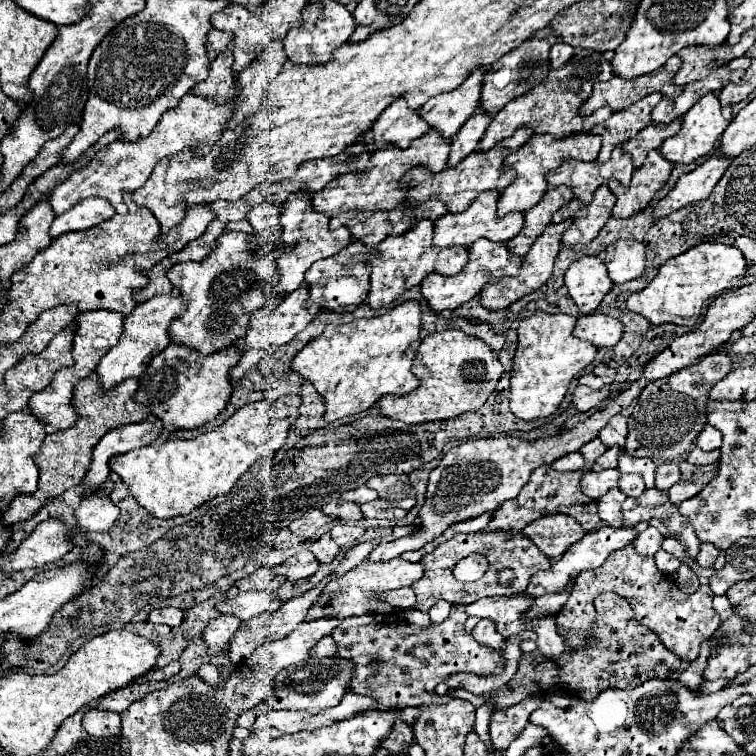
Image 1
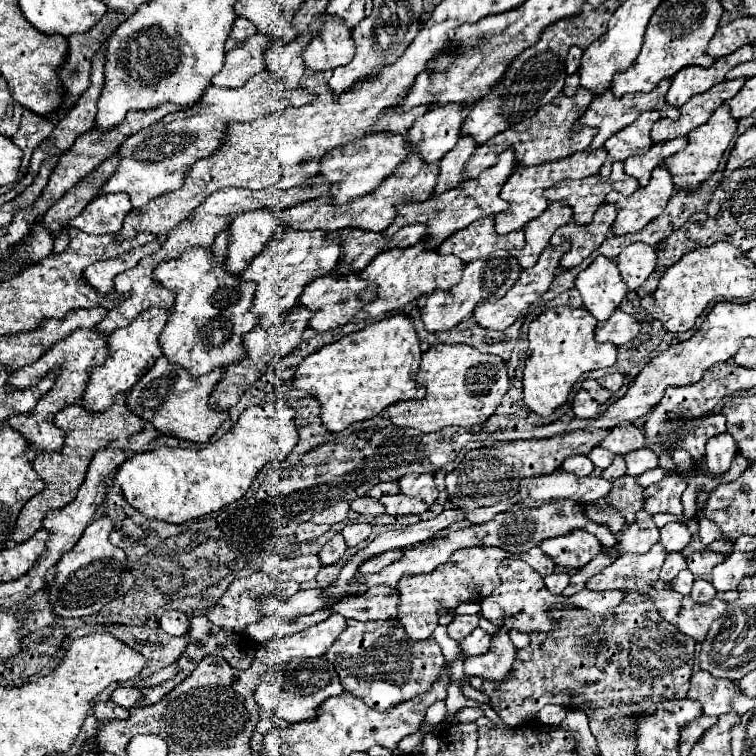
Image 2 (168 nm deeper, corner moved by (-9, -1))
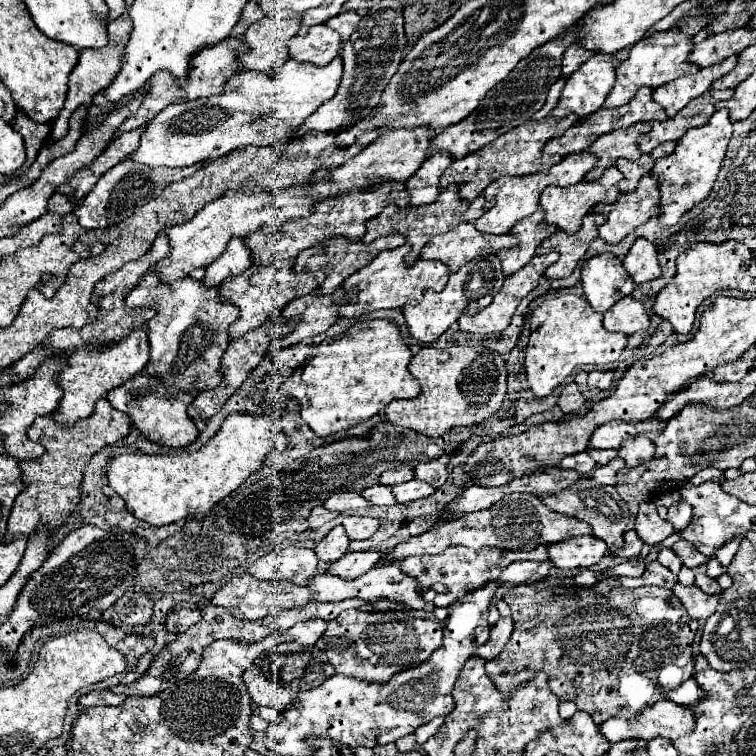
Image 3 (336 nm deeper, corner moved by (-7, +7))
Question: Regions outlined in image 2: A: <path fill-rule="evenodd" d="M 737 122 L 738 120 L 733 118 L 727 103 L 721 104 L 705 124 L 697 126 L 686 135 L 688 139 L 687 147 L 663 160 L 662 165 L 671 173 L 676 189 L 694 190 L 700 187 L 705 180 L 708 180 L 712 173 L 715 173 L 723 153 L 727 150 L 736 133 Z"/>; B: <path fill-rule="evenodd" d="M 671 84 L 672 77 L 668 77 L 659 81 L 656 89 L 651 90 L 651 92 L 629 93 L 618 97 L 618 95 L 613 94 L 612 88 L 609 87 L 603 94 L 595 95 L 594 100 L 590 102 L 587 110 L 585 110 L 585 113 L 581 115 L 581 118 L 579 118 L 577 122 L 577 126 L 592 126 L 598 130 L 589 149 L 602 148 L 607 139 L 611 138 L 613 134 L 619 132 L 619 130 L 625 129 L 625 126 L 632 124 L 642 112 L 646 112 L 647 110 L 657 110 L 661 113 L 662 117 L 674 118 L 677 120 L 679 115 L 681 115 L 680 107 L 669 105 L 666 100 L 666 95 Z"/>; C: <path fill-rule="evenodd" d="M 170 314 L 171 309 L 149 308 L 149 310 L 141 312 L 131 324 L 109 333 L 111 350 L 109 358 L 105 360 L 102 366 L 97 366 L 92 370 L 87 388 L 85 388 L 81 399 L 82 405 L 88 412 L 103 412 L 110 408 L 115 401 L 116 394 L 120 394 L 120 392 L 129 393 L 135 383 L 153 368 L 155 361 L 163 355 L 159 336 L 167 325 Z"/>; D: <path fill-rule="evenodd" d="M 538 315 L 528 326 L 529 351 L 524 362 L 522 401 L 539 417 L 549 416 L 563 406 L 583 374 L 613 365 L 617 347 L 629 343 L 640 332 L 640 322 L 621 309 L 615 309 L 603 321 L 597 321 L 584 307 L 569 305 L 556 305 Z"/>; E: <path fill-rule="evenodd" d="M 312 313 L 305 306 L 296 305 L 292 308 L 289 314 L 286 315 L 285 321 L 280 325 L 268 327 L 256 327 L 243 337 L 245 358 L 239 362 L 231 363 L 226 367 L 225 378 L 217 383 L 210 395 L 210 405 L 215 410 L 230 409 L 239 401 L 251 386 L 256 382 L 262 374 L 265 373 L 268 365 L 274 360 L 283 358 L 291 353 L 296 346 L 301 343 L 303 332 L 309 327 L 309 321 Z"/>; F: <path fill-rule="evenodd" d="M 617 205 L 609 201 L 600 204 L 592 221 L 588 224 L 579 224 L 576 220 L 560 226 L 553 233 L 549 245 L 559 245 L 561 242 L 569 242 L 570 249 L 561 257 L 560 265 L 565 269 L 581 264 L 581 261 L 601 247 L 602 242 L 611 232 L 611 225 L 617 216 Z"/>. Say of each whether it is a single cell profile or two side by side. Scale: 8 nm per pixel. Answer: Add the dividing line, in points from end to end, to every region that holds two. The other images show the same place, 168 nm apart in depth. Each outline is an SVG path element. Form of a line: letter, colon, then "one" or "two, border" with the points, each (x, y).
A: one
B: one
C: one
D: two, border (598, 321), (593, 331), (594, 339), (599, 342), (611, 342), (616, 347)
E: one
F: one

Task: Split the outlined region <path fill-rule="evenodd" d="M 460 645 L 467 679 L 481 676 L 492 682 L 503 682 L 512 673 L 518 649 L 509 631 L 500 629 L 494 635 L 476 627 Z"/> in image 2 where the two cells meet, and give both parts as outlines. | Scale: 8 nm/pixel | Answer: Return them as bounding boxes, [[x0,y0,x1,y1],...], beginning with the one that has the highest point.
[[460,627,494,657],[464,629,518,682]]

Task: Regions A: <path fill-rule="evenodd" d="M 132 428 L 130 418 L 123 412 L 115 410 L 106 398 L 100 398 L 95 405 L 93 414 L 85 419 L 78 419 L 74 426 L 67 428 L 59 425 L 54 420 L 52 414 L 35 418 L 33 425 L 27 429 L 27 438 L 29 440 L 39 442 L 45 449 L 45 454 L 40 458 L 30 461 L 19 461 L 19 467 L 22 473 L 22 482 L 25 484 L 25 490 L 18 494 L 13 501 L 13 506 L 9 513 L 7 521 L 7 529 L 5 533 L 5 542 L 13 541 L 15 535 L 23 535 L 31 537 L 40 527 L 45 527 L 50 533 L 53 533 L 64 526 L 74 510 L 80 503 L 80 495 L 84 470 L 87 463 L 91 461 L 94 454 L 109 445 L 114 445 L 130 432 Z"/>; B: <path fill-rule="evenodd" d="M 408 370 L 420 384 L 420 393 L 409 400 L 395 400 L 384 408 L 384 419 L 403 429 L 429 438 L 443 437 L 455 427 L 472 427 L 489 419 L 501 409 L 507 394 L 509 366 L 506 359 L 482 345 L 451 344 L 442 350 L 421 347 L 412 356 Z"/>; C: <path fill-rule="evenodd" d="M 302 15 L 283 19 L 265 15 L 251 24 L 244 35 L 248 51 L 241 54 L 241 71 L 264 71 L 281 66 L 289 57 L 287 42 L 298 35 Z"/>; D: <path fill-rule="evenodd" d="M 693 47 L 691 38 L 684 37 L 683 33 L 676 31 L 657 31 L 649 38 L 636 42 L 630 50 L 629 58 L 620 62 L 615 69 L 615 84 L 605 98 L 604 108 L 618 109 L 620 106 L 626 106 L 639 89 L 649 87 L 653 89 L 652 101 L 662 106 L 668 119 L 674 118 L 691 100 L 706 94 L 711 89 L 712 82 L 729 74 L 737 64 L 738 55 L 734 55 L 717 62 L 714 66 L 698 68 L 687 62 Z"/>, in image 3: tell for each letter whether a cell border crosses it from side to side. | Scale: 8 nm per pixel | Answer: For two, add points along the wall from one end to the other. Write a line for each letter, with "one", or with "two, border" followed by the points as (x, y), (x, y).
A: one
B: one
C: one
D: two, border (700, 68), (694, 73), (679, 76), (675, 80), (653, 89)

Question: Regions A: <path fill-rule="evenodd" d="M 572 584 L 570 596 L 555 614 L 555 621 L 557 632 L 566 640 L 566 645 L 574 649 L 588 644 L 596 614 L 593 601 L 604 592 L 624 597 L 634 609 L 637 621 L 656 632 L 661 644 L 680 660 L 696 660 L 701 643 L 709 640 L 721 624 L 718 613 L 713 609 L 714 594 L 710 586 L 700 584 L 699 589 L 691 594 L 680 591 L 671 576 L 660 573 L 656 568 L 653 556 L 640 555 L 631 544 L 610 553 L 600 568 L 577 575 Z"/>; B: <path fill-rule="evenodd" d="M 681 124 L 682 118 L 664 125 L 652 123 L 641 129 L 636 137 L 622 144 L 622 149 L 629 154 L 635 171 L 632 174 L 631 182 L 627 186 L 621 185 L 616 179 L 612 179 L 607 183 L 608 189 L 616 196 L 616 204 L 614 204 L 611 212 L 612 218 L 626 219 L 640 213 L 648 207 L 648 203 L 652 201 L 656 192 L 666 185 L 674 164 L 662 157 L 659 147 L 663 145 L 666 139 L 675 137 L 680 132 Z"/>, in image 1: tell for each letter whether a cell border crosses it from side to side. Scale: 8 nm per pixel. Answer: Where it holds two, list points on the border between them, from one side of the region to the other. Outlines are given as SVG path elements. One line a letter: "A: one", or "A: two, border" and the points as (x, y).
A: one
B: two, border (658, 149), (653, 148), (635, 170)

